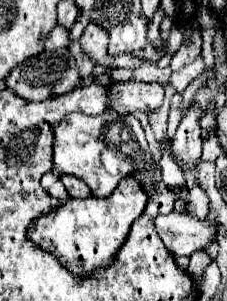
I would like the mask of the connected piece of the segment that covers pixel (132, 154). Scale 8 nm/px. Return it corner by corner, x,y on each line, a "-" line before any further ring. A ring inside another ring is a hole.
105,110
101,116
69,114
61,122
57,122
57,126
53,128
53,134
55,134
55,138
53,138
53,172
55,174
71,174
71,176
81,178
91,188
91,194
97,198
109,196
117,188
121,178
133,176
141,182
143,190
149,194
145,214
149,214
151,218
157,218
159,214
169,214
173,210
173,202
175,202
173,192
165,186
165,182
161,178
161,168
153,162
147,140
145,140
145,132
141,128
141,122
135,116
117,114
115,110

